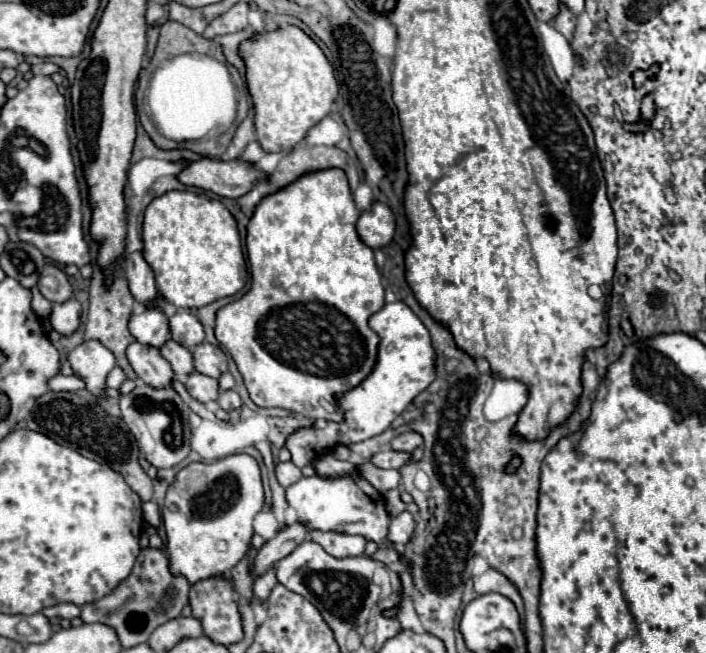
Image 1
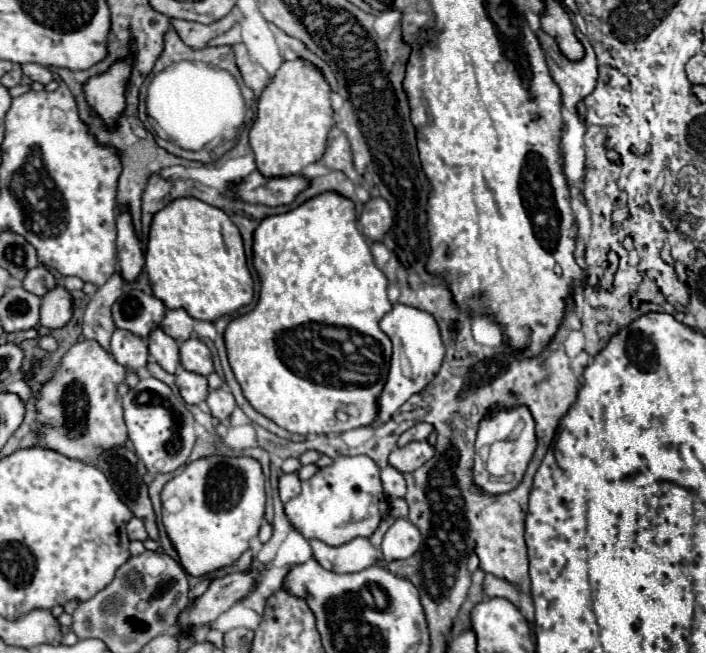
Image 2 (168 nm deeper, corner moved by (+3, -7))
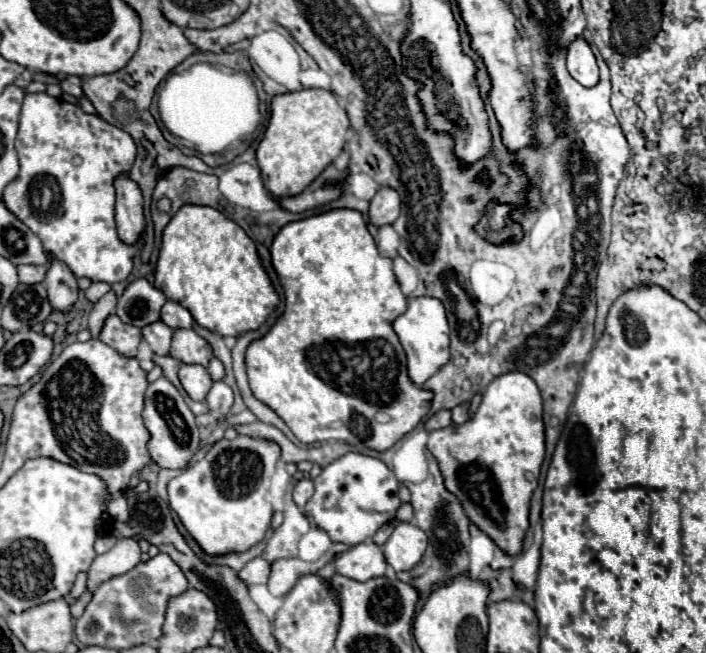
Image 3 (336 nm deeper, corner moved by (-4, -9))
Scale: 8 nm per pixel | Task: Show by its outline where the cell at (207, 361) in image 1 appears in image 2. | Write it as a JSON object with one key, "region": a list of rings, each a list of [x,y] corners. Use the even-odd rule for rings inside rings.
{"region":[[[194,336],[180,344],[180,362],[186,370],[202,374],[202,376],[208,376],[210,372],[214,372],[210,348]]]}

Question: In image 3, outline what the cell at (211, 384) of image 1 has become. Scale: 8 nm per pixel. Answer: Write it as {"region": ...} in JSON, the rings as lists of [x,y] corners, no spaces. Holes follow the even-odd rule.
{"region":[[[181,364],[179,380],[181,380],[185,392],[197,402],[205,400],[207,390],[211,390],[211,384],[213,384],[211,376],[207,374],[207,370],[201,364]]]}

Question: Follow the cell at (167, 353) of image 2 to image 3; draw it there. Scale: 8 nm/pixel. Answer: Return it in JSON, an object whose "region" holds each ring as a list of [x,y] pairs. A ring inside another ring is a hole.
{"region":[[[157,320],[153,324],[147,324],[141,330],[141,334],[149,342],[149,346],[153,348],[155,354],[161,354],[161,356],[169,354],[169,348],[171,348],[171,328],[167,324]]]}

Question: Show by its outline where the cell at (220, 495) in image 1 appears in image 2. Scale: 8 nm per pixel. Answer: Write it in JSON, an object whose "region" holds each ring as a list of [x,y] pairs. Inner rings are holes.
{"region":[[[210,456],[186,464],[186,468],[162,490],[162,524],[174,550],[178,552],[182,568],[192,576],[204,576],[234,564],[248,550],[250,540],[258,536],[264,518],[264,504],[264,474],[254,458]]]}

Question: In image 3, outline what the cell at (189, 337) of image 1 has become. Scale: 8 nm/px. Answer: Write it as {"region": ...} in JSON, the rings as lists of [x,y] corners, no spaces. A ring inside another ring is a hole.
{"region":[[[167,300],[161,308],[161,320],[171,328],[171,330],[177,330],[177,328],[191,328],[193,326],[193,318],[191,318],[191,312],[187,308],[183,308],[179,302],[173,302],[173,300]]]}

